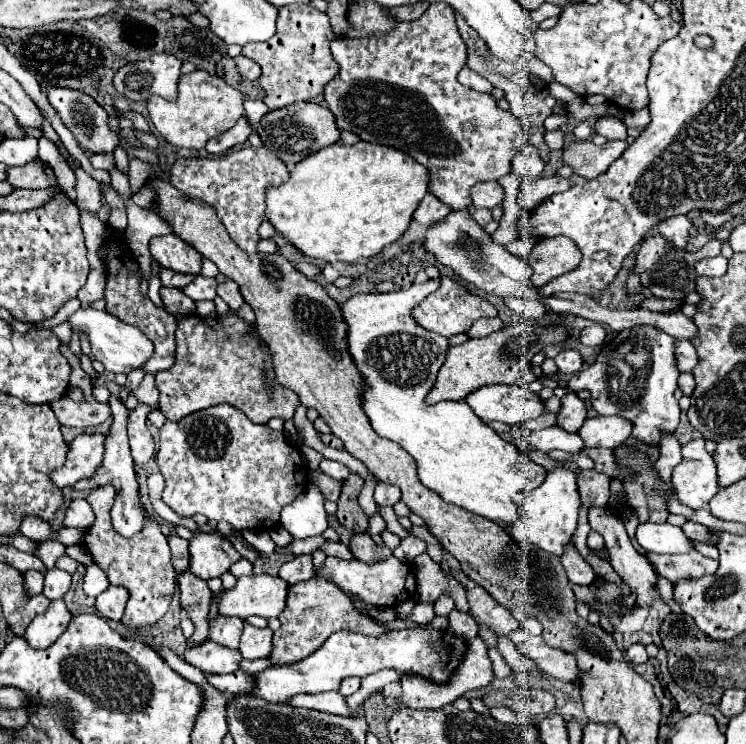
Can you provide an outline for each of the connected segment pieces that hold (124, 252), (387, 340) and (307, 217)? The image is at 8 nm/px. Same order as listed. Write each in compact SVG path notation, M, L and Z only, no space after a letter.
M106 228L102 234L102 244L98 248L98 256L104 262L104 270L106 270L106 292L104 292L104 300L106 300L106 312L114 314L116 318L120 318L126 324L132 324L136 328L140 328L156 346L156 356L152 356L144 370L146 372L158 372L158 370L170 370L174 360L176 360L176 340L174 340L174 332L178 328L178 320L174 316L170 316L166 310L158 308L148 296L144 296L140 292L140 282L142 282L142 270L134 258L134 254L128 252L128 246L124 244L122 238L112 236L112 232Z
M426 280L422 284L414 282L408 288L388 294L356 294L340 304L342 320L348 326L348 352L366 384L360 394L362 408L378 436L400 444L416 460L418 478L426 488L434 490L442 500L450 504L462 506L464 510L480 514L488 520L502 520L502 524L508 524L516 520L516 510L520 508L522 494L538 488L546 478L546 470L534 464L530 458L522 456L514 444L502 440L488 424L476 418L464 400L442 401L435 405L426 402L432 380L436 380L438 368L444 364L448 340L440 334L432 334L430 330L420 328L420 324L410 318L410 310L438 286L438 280Z
M362 140L352 146L338 142L318 150L316 154L312 154L312 158L300 160L290 170L288 182L270 186L266 190L266 216L276 232L282 234L304 256L324 262L356 264L360 260L376 256L408 230L412 214L426 192L428 172L418 162L412 162L408 154L396 148Z

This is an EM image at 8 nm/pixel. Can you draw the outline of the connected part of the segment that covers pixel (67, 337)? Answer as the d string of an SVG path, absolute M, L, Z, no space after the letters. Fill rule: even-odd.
M68 321L55 326L53 332L58 336L59 341L63 344L70 344L72 330Z

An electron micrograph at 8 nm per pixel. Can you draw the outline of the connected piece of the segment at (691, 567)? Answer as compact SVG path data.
M696 549L686 554L667 555L648 554L650 564L658 574L668 578L672 584L676 578L698 578L700 574L712 574L716 572L718 560L712 560L699 553Z

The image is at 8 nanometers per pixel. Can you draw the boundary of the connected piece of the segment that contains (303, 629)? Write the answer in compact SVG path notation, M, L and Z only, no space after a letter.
M310 578L310 580L288 586L286 608L280 614L280 622L282 626L272 636L272 652L268 656L276 666L294 664L308 658L312 652L316 652L324 644L324 640L330 634L338 630L352 630L360 634L386 632L386 628L378 626L372 618L362 616L344 592L336 590L336 586L332 586L330 582L324 582L322 578Z

